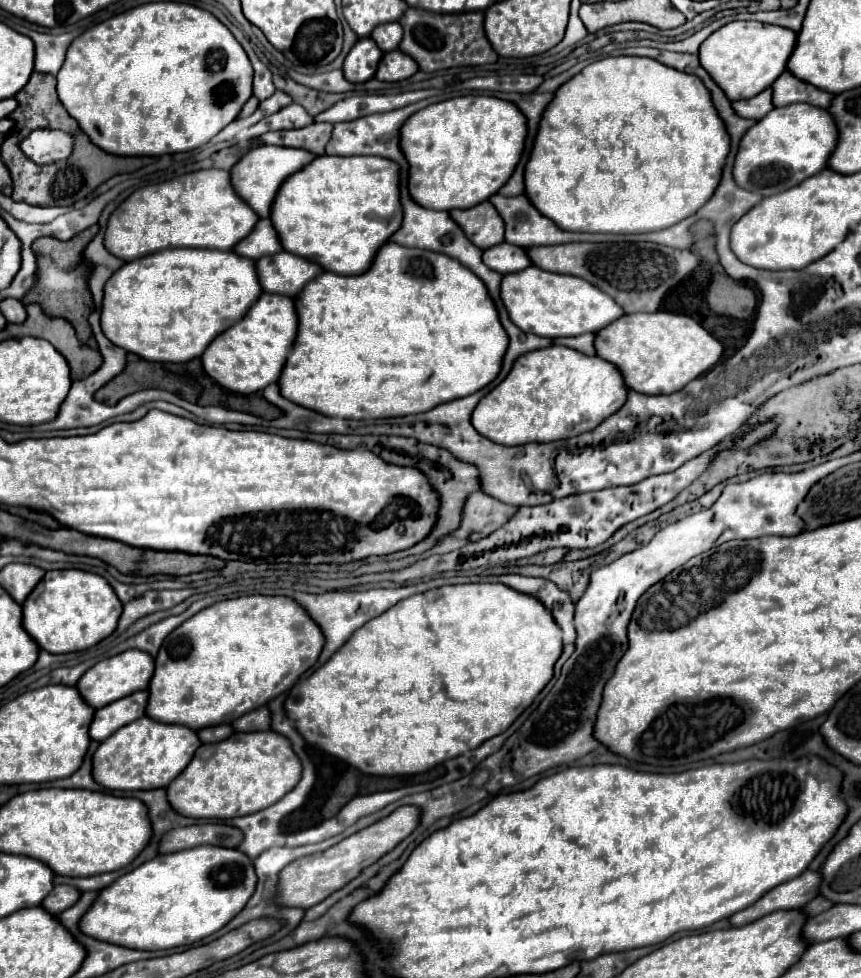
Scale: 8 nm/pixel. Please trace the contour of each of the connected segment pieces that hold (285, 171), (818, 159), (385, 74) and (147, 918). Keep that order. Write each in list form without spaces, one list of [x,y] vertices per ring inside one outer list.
[[[263,145],[259,149],[253,149],[251,153],[245,153],[241,161],[231,169],[231,181],[235,181],[235,191],[259,213],[259,217],[269,217],[271,207],[275,201],[275,195],[279,187],[285,183],[287,177],[301,171],[305,165],[309,165],[317,155],[313,155],[307,149],[287,149],[279,145]]]
[[[791,103],[775,107],[767,117],[757,121],[741,139],[735,157],[733,175],[737,185],[763,197],[787,191],[827,167],[831,153],[839,141],[835,119],[827,109],[807,103]]]
[[[395,49],[395,51],[389,51],[383,55],[383,59],[379,61],[379,69],[375,73],[375,77],[379,81],[403,81],[403,79],[409,79],[415,71],[417,71],[417,63],[405,55],[403,51]]]
[[[199,845],[193,849],[177,851],[171,855],[159,855],[131,873],[119,877],[113,885],[105,887],[95,905],[83,915],[81,927],[87,935],[99,937],[101,941],[111,941],[129,949],[173,949],[181,945],[193,945],[211,933],[225,927],[251,899],[257,885],[253,861],[241,853],[239,849],[215,847],[215,845]]]

